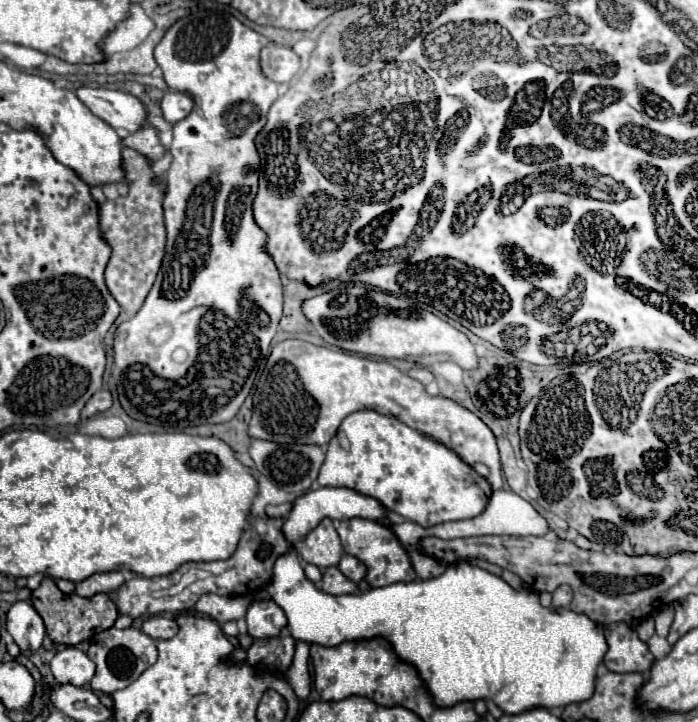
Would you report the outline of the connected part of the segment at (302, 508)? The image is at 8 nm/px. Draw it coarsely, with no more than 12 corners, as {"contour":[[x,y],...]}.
{"contour":[[347,487],[299,495],[283,521],[299,543],[325,517],[363,517],[385,525],[387,509]]}

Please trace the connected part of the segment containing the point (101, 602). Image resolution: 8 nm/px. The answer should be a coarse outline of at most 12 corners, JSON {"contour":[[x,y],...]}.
{"contour":[[45,577],[31,603],[53,643],[77,645],[113,627],[107,595],[65,595]]}

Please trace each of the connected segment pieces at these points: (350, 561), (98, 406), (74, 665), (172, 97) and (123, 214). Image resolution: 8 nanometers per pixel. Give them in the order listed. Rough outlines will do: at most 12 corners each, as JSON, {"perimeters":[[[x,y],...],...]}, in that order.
{"perimeters":[[[343,555],[337,567],[349,581],[365,577],[365,565]],[[101,389],[85,403],[81,417],[103,413],[113,403],[111,393]],[[77,647],[51,659],[59,683],[85,687],[95,663]],[[179,91],[161,99],[163,117],[169,123],[185,119],[193,101]],[[131,147],[129,193],[99,205],[107,289],[127,315],[165,255],[165,181]]]}

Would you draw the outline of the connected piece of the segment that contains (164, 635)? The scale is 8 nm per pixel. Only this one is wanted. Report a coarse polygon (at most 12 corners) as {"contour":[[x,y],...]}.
{"contour":[[155,615],[141,621],[153,639],[171,639],[179,625],[173,617]]}

